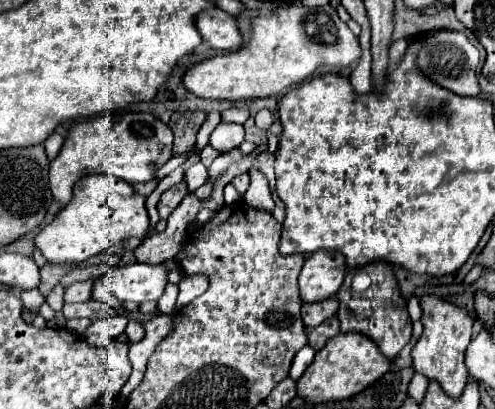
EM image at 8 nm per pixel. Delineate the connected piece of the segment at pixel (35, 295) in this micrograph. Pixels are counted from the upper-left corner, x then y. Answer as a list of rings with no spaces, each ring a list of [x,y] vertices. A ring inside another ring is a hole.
[[[37,289],[21,291],[21,301],[23,301],[23,309],[25,311],[33,311],[33,313],[37,313],[39,307],[45,303],[45,299],[41,297],[41,293]]]

